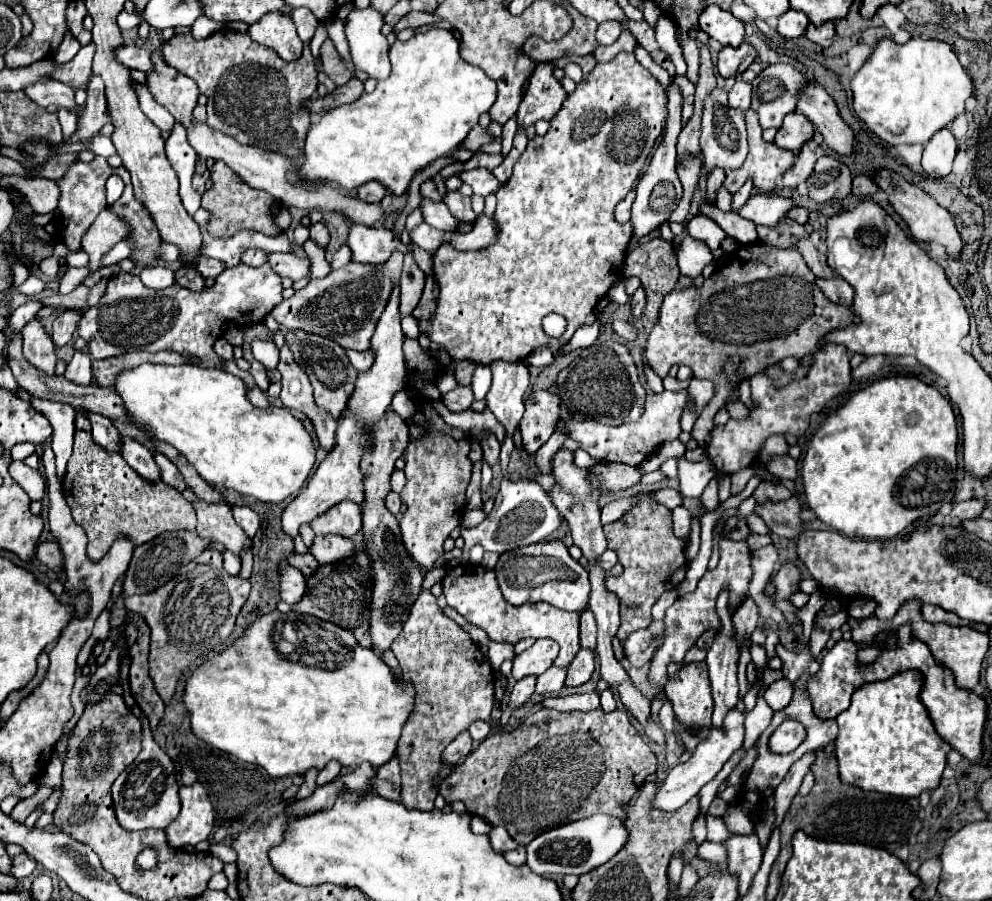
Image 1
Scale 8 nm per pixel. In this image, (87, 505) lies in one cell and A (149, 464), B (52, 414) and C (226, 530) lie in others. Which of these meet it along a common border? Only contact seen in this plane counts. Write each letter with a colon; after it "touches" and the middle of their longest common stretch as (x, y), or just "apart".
A: touches (137, 472)
B: touches (70, 455)
C: touches (192, 508)

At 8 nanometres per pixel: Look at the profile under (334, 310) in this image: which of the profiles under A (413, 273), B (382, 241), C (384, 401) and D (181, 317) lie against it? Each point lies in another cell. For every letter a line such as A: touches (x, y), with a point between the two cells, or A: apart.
A: touches (401, 268)
B: touches (377, 265)
C: touches (380, 315)
D: touches (275, 306)

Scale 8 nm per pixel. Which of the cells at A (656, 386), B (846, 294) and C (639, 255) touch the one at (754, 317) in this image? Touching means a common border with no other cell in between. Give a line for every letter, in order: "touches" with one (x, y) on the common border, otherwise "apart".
A: touches (654, 371)
B: touches (827, 297)
C: touches (662, 301)

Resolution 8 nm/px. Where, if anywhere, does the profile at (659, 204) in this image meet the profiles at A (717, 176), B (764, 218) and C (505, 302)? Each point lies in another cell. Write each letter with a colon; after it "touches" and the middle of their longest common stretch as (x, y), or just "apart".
A: apart
B: apart
C: touches (667, 110)

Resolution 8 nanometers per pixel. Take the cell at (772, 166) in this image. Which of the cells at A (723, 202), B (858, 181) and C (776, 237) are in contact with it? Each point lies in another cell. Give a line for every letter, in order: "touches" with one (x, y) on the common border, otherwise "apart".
A: touches (727, 190)
B: apart
C: apart

